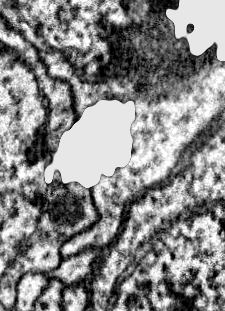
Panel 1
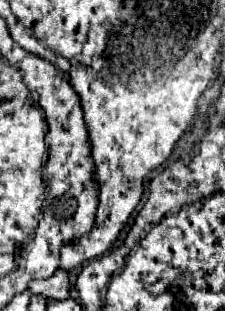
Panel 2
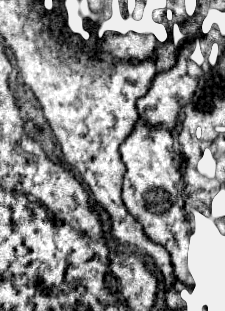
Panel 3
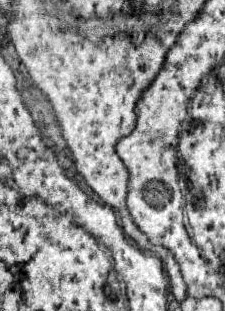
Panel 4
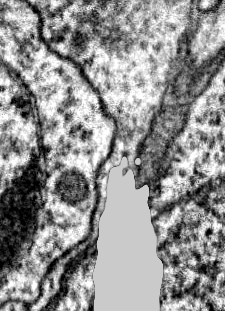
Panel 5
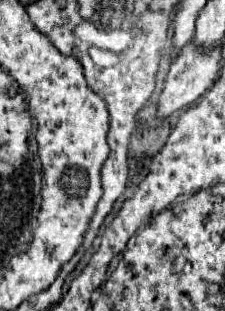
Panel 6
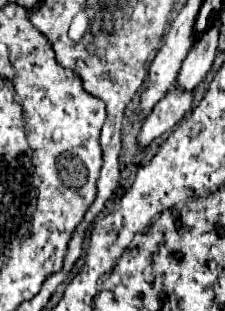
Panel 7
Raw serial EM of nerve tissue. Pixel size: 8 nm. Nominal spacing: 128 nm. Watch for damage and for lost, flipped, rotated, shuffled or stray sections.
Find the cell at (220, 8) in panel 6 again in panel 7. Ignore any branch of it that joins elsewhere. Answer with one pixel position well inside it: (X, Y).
(199, 61)

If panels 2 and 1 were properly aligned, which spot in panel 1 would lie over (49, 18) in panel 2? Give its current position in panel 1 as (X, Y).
(59, 14)

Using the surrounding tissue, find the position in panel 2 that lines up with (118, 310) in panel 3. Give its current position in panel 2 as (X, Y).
(106, 310)

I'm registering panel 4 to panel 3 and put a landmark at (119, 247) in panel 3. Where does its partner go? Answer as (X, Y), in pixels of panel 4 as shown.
(119, 247)

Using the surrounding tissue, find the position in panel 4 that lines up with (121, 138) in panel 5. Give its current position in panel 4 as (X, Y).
(103, 138)

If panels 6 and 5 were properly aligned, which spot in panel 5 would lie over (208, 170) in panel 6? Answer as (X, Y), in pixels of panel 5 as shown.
(208, 170)

